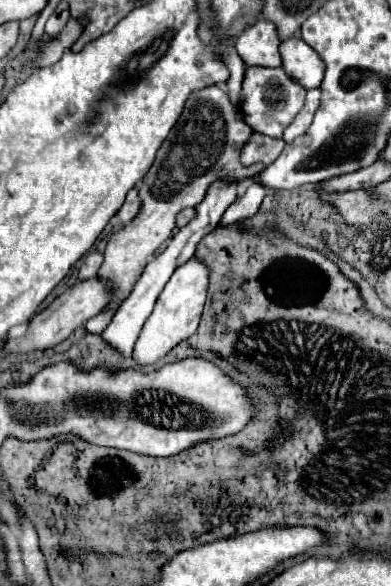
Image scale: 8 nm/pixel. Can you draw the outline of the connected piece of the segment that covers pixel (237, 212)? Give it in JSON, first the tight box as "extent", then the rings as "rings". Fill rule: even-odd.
{"extent":[219,180,267,224],"rings":[[[253,180],[253,184],[247,188],[245,196],[239,198],[239,200],[235,200],[235,202],[227,208],[227,212],[223,214],[223,218],[221,218],[219,224],[233,224],[233,222],[243,222],[243,220],[251,218],[251,216],[259,210],[265,192],[267,192],[265,186],[259,186],[259,184]]]}

